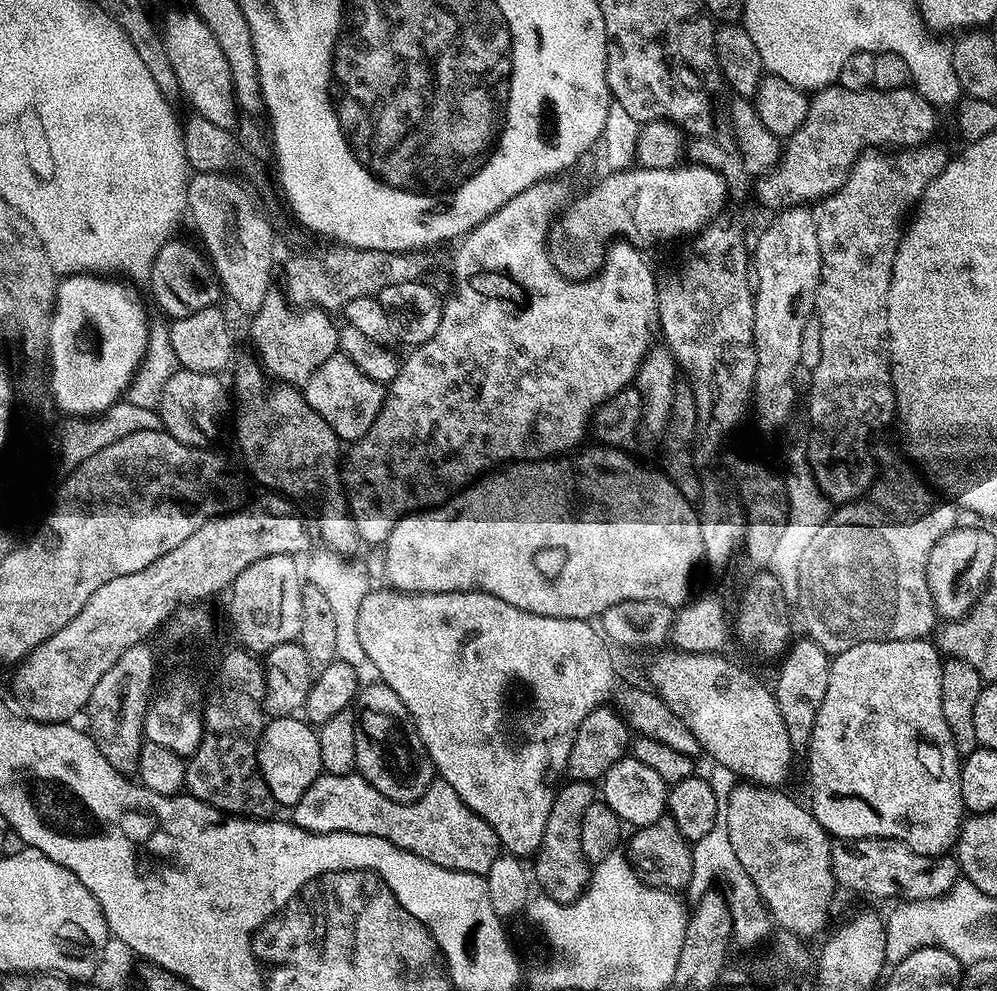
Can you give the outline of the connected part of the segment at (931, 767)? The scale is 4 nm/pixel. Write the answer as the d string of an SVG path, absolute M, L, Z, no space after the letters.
M931 639L887 640L886 642L862 642L862 646L850 646L842 654L831 657L830 686L826 686L826 698L818 706L818 718L814 722L812 737L806 749L808 755L808 784L812 787L810 811L829 836L837 841L846 840L901 840L912 852L927 856L943 856L955 845L960 835L960 825L966 809L960 793L960 765L962 757L956 751L956 743L942 715L942 653Z

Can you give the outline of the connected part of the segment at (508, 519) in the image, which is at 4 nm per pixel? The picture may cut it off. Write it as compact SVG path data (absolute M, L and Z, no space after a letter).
M585 447L567 458L517 463L505 471L509 471L505 476L489 475L465 487L459 494L453 495L439 506L406 514L397 522L394 530L390 530L382 545L384 572L392 583L389 585L398 592L485 592L494 598L502 598L502 602L510 602L510 606L518 606L518 610L567 620L591 621L593 618L599 618L608 607L627 600L650 599L652 602L666 603L675 610L679 609L689 599L688 587L692 584L692 571L695 570L696 563L705 559L697 509L660 470L651 472L650 469L643 468L638 461L623 456L619 447L595 447Z

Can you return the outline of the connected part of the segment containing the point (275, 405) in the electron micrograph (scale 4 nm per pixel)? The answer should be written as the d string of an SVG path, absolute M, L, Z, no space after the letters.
M237 359L234 364L234 372L236 368L236 396L240 399L240 405L236 408L236 444L240 447L240 452L244 455L244 464L248 467L248 472L261 484L264 488L269 488L272 494L279 494L281 497L287 498L289 501L295 502L295 500L313 500L316 503L316 508L320 513L316 516L316 528L314 524L314 532L320 535L320 544L325 549L339 554L348 554L346 552L356 552L359 548L362 548L362 541L358 530L354 526L354 518L351 516L348 510L348 498L344 491L344 485L342 483L342 442L334 434L334 430L330 430L330 426L326 426L326 422L322 422L322 418L313 408L306 402L303 391L299 387L293 386L287 382L276 382L273 388L268 388L268 380L265 369L261 367L255 359L252 360L240 360Z

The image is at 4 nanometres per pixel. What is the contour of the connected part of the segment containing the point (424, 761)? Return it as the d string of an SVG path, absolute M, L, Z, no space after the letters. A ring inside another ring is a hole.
M383 682L365 683L356 693L354 711L355 771L378 794L399 804L412 804L432 785L434 769L432 759L418 734L412 715L402 706L402 698L390 690ZM368 684L368 685L367 685Z

